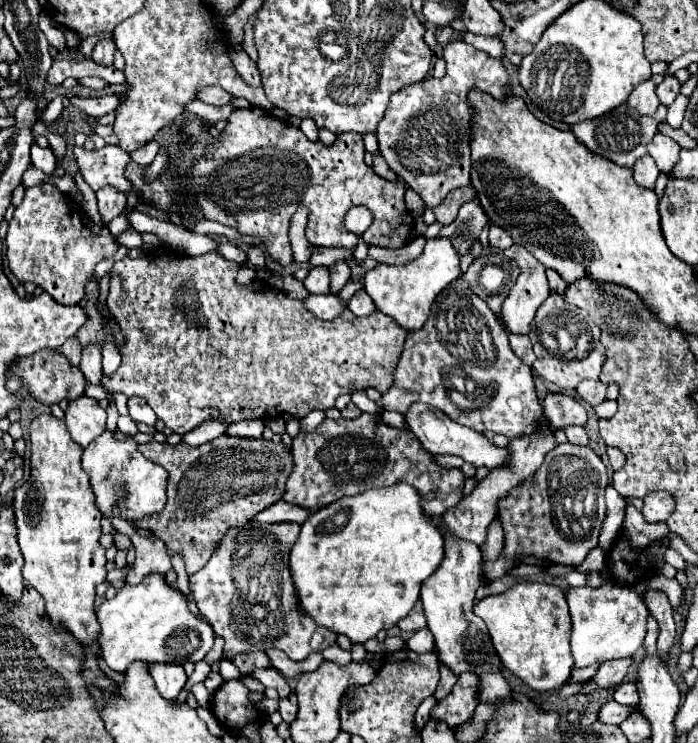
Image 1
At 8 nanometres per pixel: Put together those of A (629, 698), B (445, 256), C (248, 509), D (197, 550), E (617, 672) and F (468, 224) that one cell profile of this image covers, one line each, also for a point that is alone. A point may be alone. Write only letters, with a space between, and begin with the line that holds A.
A
B
C D
E
F

